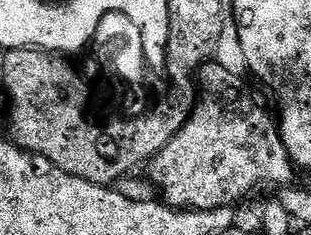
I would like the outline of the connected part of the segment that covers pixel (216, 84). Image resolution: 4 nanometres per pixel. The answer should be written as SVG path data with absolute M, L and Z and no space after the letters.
M210 60L197 68L199 93L197 106L187 124L148 163L149 178L161 189L160 197L165 205L178 210L214 210L220 206L238 205L240 198L245 198L260 182L281 182L289 184L294 181L295 167L287 148L281 139L279 122L269 115L269 110L257 99L257 94L244 81L242 75L227 72L221 64Z

